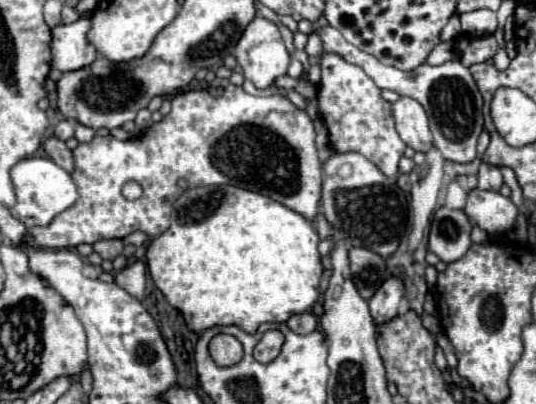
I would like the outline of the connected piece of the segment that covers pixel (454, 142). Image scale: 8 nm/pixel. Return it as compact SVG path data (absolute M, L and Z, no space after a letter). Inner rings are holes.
M330 25L316 29L316 33L322 39L322 53L340 53L344 61L352 65L360 65L364 73L380 87L380 89L390 89L396 91L398 95L408 95L422 103L428 115L430 131L434 135L434 147L442 153L444 159L456 161L456 163L468 163L476 159L476 141L478 135L482 133L484 117L482 117L482 97L476 87L476 81L472 73L460 63L460 61L446 61L442 65L428 65L422 63L416 69L402 71L392 65L380 63L376 57L370 53L364 53L356 49L352 43L348 43L342 33Z

